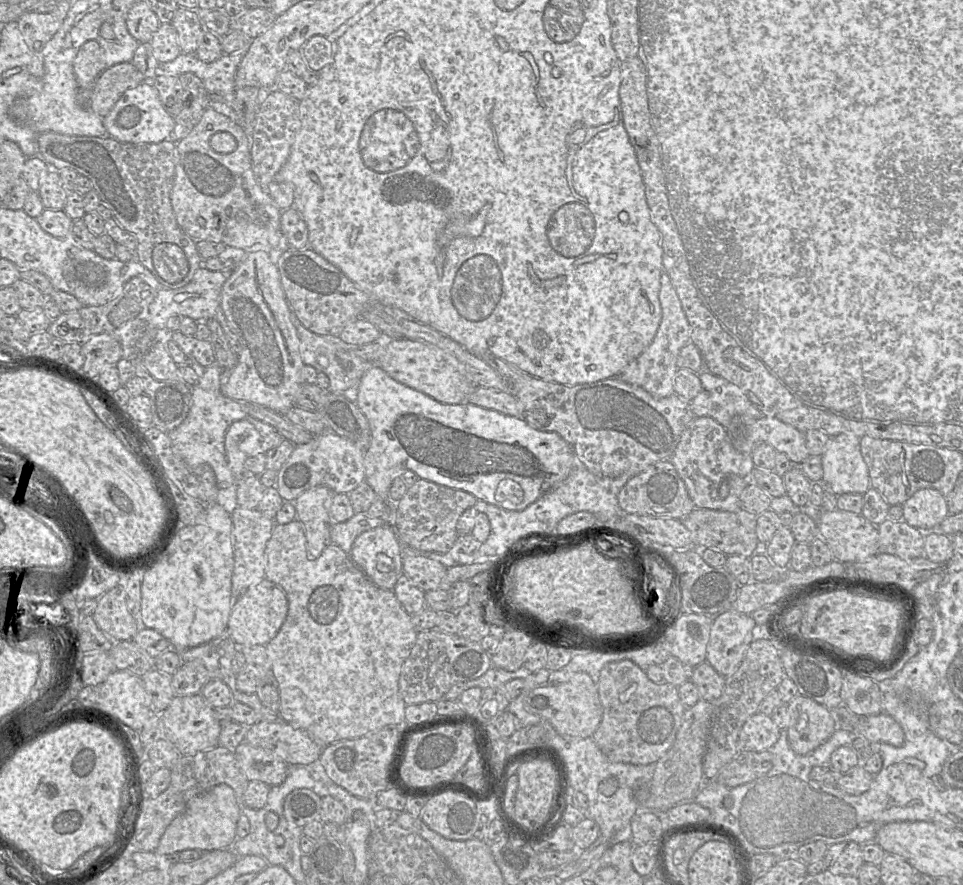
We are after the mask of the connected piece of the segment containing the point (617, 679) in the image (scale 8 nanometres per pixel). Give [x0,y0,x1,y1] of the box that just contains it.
[591,660,687,764]

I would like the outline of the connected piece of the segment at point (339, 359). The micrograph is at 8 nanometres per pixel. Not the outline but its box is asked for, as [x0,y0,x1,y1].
[292,315,373,402]

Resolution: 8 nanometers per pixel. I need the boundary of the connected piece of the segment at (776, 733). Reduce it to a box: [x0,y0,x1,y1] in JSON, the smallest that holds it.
[739,713,781,751]

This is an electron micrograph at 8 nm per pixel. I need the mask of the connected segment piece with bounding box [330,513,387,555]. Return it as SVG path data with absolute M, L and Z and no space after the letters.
M355 513L345 522L332 524L330 530L331 543L350 555L353 543L360 534L386 524L384 518L373 518L366 513Z

